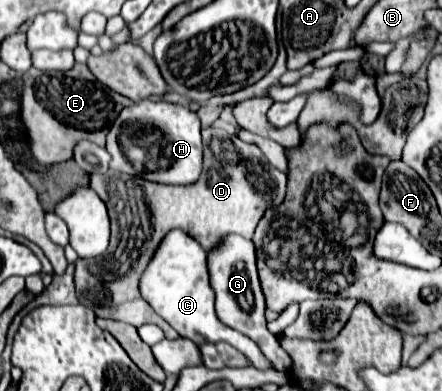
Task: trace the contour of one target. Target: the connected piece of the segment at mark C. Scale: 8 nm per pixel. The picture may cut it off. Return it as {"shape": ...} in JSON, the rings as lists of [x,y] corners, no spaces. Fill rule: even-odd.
{"shape":[[[172,230],[166,236],[166,242],[158,248],[158,254],[154,256],[154,262],[150,262],[146,274],[142,276],[142,296],[150,306],[182,336],[192,340],[194,344],[202,342],[228,342],[238,352],[242,352],[248,362],[258,370],[270,370],[272,364],[266,360],[262,350],[252,342],[248,336],[244,336],[238,330],[232,330],[218,322],[214,314],[214,290],[210,286],[210,274],[208,274],[208,256],[194,242],[190,236],[182,234],[182,230]]]}

